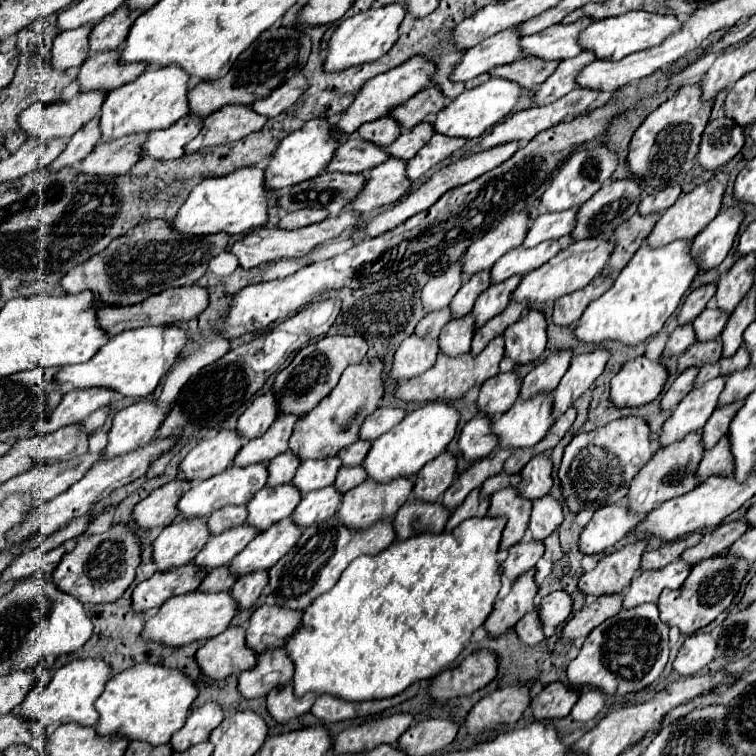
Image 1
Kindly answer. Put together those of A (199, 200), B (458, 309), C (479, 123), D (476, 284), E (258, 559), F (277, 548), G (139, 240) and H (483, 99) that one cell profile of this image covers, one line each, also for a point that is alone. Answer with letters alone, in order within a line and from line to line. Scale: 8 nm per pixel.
A
B D
C H
E F
G

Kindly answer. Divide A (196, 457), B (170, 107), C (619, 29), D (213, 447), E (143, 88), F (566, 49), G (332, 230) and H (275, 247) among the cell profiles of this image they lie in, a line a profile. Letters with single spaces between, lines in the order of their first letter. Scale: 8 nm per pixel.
A D
B E
C
F
G H

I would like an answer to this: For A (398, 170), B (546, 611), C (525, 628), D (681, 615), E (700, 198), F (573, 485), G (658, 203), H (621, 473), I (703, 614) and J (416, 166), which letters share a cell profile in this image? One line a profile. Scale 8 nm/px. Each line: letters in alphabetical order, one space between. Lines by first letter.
A
B
C
D I
E
F H
G
J

